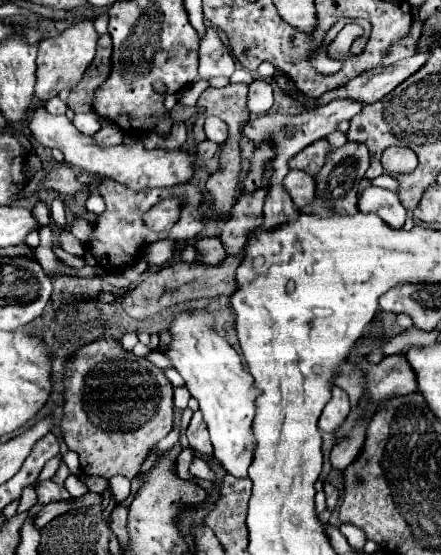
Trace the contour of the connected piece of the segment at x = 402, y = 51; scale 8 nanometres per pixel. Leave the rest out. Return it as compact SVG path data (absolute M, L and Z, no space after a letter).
M414 20L414 26L412 26L410 34L406 36L406 42L400 42L398 46L394 46L394 50L390 50L390 54L388 54L388 58L382 62L382 66L386 68L386 66L396 64L398 60L404 60L404 58L412 56L412 54L416 52L416 42L418 42L420 34L422 34L422 22Z

